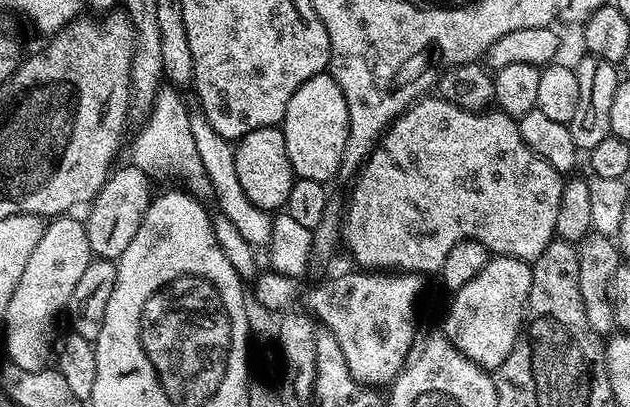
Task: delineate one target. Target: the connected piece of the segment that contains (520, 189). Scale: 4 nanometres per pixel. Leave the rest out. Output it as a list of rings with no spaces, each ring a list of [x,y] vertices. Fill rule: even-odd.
[[[422,98],[417,103],[412,104],[408,110],[404,112],[402,116],[397,117],[392,124],[389,125],[388,130],[385,131],[385,135],[381,137],[377,142],[376,148],[374,148],[372,154],[365,159],[365,163],[362,164],[360,172],[357,173],[355,179],[352,181],[351,187],[353,187],[353,197],[349,200],[349,208],[347,209],[343,218],[343,244],[344,247],[349,247],[349,252],[358,260],[360,267],[365,270],[402,270],[404,272],[416,272],[418,274],[426,274],[425,272],[433,272],[433,274],[440,273],[443,266],[443,258],[447,258],[447,254],[451,250],[451,246],[455,246],[461,240],[478,240],[484,248],[488,248],[490,253],[498,256],[516,256],[517,259],[526,262],[532,262],[536,260],[539,254],[543,254],[543,250],[547,250],[547,246],[555,239],[557,231],[555,230],[555,218],[559,215],[559,202],[563,198],[563,186],[565,180],[562,173],[557,172],[551,166],[547,166],[547,162],[543,162],[543,158],[539,158],[535,153],[528,148],[523,142],[521,137],[521,125],[518,121],[514,120],[512,116],[509,116],[505,112],[500,110],[486,110],[484,112],[468,112],[463,110],[459,106],[455,106],[451,102],[440,98]]]

